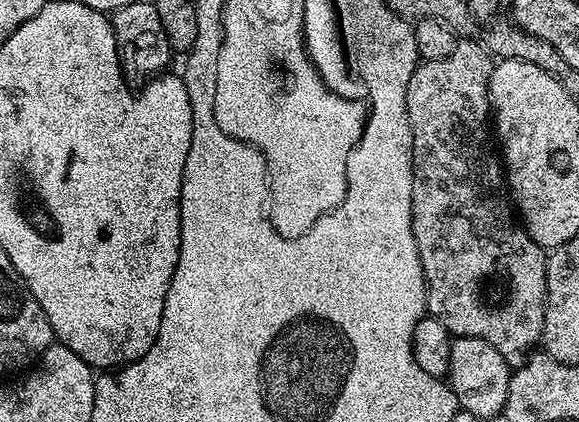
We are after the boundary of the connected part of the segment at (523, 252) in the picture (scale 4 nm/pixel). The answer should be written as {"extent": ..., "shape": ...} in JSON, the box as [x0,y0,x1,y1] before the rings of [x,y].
{"extent":[405,42,548,365],"shape":[[[456,42],[453,53],[449,57],[441,57],[441,61],[422,60],[416,66],[413,77],[407,82],[405,105],[409,113],[409,129],[413,133],[413,197],[411,198],[411,212],[413,213],[413,237],[417,241],[417,253],[421,257],[421,269],[427,286],[427,315],[441,321],[445,329],[452,336],[465,338],[481,338],[489,342],[494,349],[504,355],[510,365],[524,362],[522,351],[530,352],[531,346],[538,344],[543,337],[543,318],[547,304],[547,257],[548,252],[535,244],[533,237],[521,226],[516,212],[513,210],[512,200],[509,198],[508,188],[505,186],[505,168],[497,154],[496,144],[493,142],[493,112],[489,97],[489,81],[493,66],[492,56],[482,42]]]}

